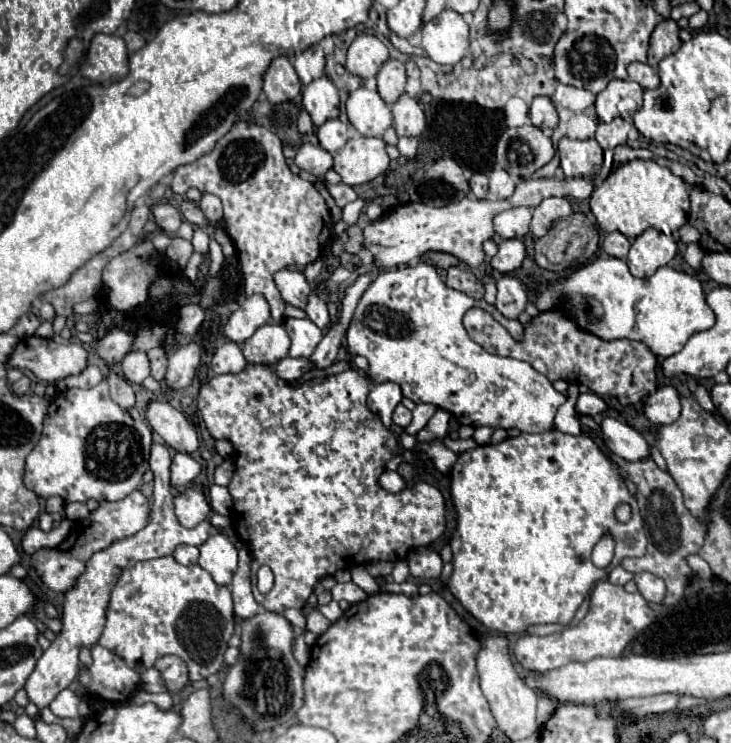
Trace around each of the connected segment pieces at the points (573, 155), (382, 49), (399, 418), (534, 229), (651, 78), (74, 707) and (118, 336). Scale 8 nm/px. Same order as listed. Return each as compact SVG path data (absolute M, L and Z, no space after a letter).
M563 137L559 141L557 151L561 157L561 169L565 177L595 177L603 165L603 149L595 139L573 141Z
M359 35L347 51L345 69L361 79L375 77L383 63L389 59L387 47L375 35Z
M399 405L395 411L393 411L393 423L399 425L399 427L407 427L411 423L411 411L405 407L405 405Z
M549 197L543 199L535 209L533 209L533 221L531 221L531 233L535 237L543 237L553 221L567 217L571 213L571 205L567 199L561 197Z
M631 63L627 65L627 73L629 73L629 79L637 81L643 89L655 89L659 85L657 69L647 63Z
M65 689L51 701L49 708L57 717L79 719L81 717L79 705L81 705L81 697L75 697L75 693L71 689Z
M113 329L101 341L97 341L97 351L107 363L119 363L131 351L133 339L135 337L131 333L121 331L121 329Z

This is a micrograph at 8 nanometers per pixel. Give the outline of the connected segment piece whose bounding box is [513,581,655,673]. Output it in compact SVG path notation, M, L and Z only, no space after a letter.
M599 581L593 589L593 603L579 625L553 635L521 635L513 647L515 659L527 671L551 671L567 665L569 661L589 661L595 657L619 657L623 649L653 623L655 613L641 593L627 593L621 585Z

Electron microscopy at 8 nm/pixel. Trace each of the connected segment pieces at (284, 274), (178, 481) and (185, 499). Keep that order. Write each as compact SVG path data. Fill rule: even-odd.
M277 271L273 275L277 289L281 291L281 297L287 305L305 309L307 307L307 297L313 293L309 283L305 281L303 273L293 273L293 271Z
M177 453L173 457L173 463L171 463L171 485L175 485L175 487L189 485L189 483L193 483L199 477L199 473L201 473L201 465L191 455Z
M187 487L183 493L175 497L175 513L183 527L195 527L203 519L209 517L209 503L205 495L193 487Z

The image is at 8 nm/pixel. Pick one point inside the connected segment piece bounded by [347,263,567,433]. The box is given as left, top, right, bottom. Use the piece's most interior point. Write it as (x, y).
(409, 325)

